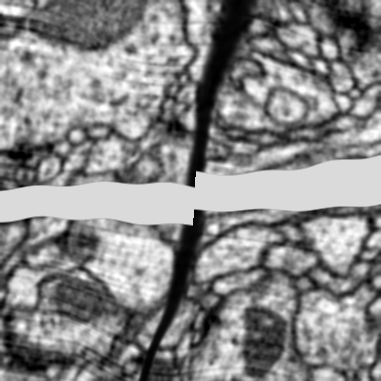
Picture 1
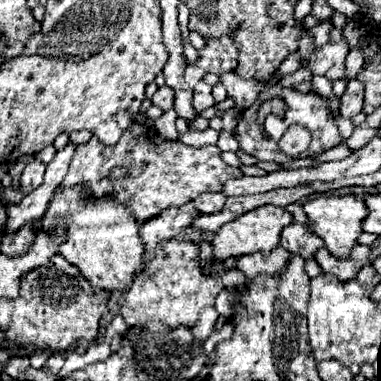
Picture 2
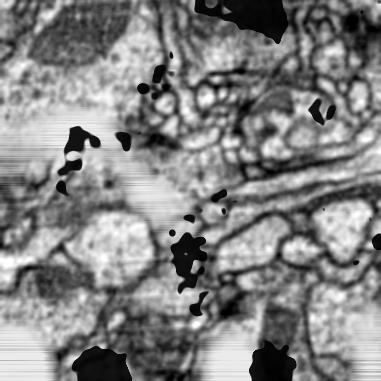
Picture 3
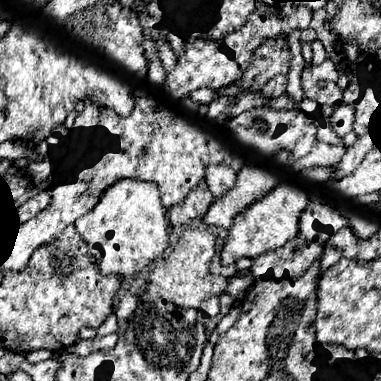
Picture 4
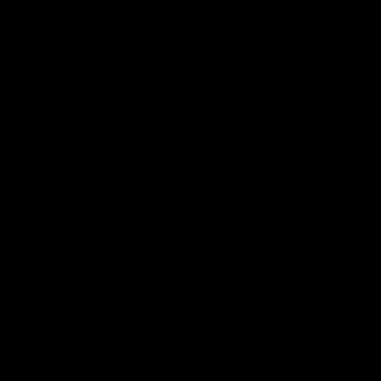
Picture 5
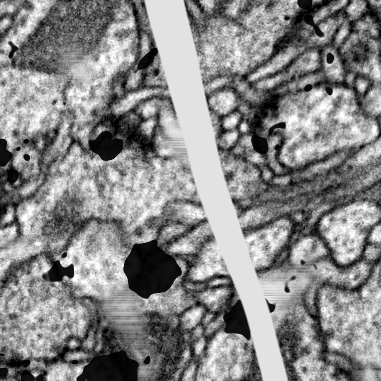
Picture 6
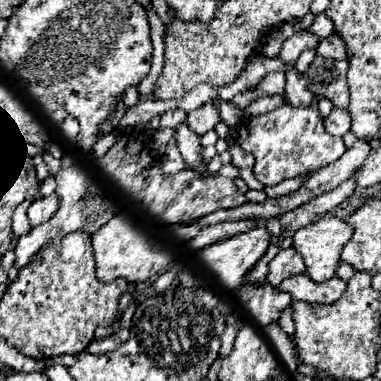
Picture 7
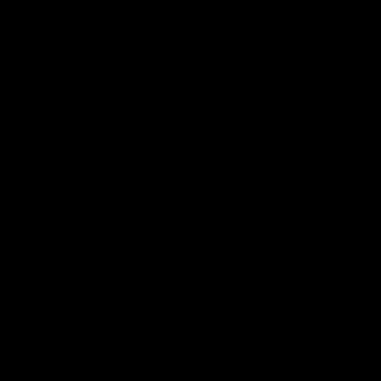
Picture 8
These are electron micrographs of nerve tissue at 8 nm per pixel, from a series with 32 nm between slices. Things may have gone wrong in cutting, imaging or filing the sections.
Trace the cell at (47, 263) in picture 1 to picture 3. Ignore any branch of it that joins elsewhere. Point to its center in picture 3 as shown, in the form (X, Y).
(15, 234)

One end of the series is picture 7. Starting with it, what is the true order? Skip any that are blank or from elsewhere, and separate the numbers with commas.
7, 6, 4, 3, 2, 1

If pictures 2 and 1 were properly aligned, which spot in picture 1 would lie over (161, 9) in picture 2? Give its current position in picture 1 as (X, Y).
(184, 8)

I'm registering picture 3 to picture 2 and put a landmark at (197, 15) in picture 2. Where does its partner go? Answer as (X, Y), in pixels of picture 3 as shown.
(199, 18)

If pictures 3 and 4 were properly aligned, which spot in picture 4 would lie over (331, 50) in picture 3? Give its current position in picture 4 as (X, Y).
(320, 71)

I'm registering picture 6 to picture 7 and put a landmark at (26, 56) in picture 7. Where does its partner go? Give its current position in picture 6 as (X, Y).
(34, 38)

